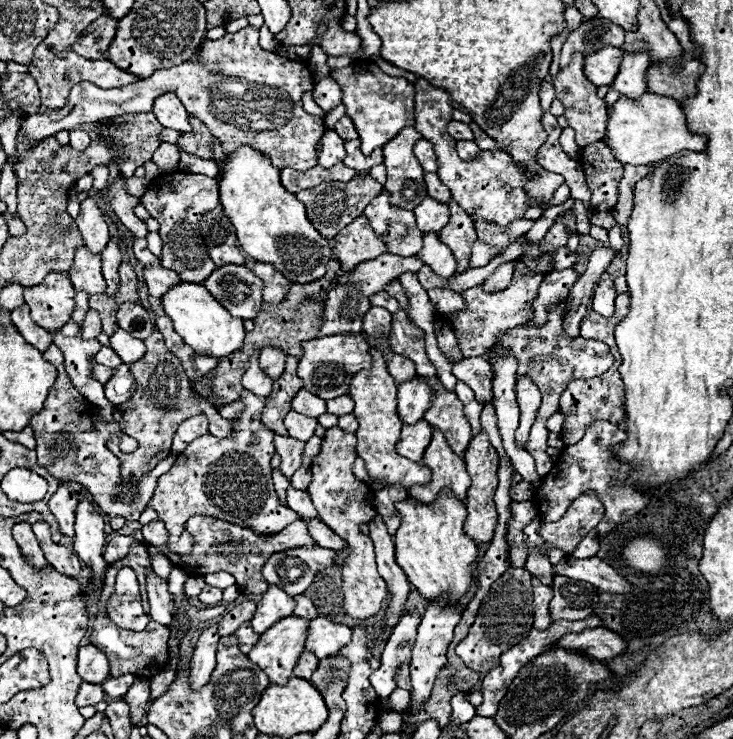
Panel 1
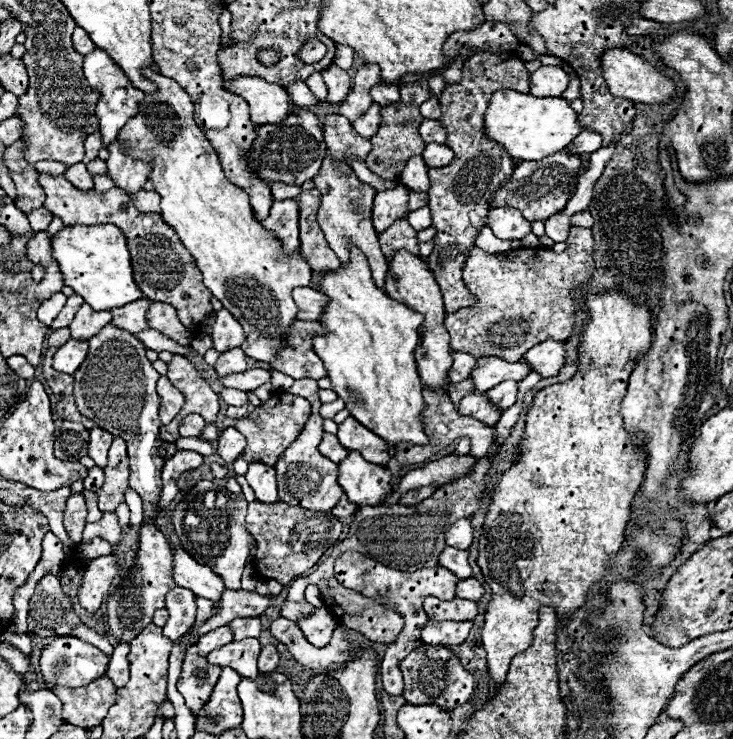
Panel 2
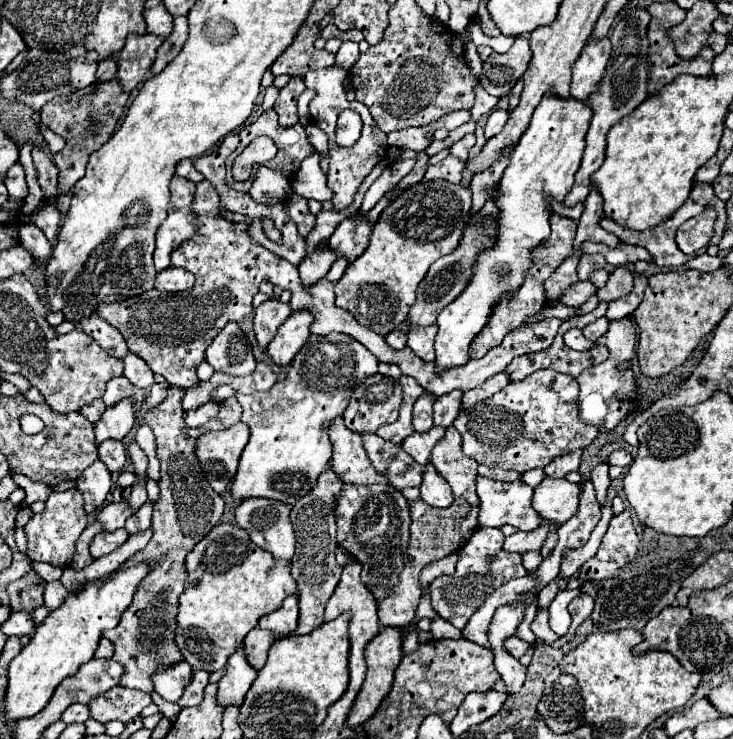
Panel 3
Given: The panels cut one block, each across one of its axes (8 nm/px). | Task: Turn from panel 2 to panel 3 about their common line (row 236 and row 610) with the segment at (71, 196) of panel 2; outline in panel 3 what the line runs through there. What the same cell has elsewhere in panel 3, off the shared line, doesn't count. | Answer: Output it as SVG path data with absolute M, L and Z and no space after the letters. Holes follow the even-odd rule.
M172 386L168 390L166 400L162 400L154 410L146 414L146 424L152 428L156 436L158 460L162 466L160 500L154 504L152 528L154 536L144 550L134 554L124 566L132 566L138 562L150 564L150 574L142 580L140 590L136 592L136 600L126 608L120 624L114 630L106 630L104 638L108 638L116 652L114 660L124 666L124 674L120 676L120 686L136 688L142 692L152 692L152 676L158 672L158 666L172 666L184 660L180 648L174 642L176 636L176 614L178 614L178 598L184 592L186 580L186 554L220 522L224 500L210 488L202 468L198 464L198 456L194 452L194 444L198 436L210 430L226 430L240 420L240 404L236 396L230 396L220 402L220 412L198 428L190 428L184 422L182 410L184 388Z

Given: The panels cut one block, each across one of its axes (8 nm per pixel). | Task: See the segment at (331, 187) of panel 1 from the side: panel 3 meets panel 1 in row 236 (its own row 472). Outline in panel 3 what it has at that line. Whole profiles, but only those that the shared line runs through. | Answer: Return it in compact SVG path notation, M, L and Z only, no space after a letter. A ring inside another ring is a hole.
M328 468L328 472L320 476L316 488L292 506L290 518L296 536L292 576L296 576L296 582L300 584L300 620L298 620L296 634L310 634L324 622L326 602L330 600L330 596L334 594L340 582L342 566L334 558L338 542L336 542L336 520L332 516L334 500L340 494L340 488L342 488L342 480L336 476L336 472L332 472L332 468Z

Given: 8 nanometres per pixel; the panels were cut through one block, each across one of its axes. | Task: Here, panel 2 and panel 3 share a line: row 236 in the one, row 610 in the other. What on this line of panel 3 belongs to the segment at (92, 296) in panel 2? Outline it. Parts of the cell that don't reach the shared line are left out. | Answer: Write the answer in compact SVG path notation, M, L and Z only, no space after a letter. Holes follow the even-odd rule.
M140 562L130 568L118 568L114 574L104 578L86 582L78 590L72 590L64 604L56 608L56 612L52 610L44 622L36 626L30 642L10 662L8 690L4 700L4 714L8 720L20 720L38 714L50 702L54 688L64 678L74 676L82 664L92 660L102 632L118 626L122 612L132 604L136 588L148 572L150 566Z

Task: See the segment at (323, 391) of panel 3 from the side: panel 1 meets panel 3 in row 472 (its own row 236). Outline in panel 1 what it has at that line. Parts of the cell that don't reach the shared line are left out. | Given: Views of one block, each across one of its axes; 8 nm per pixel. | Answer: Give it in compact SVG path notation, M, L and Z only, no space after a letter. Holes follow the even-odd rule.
M250 146L236 148L224 158L218 184L224 214L234 224L236 238L246 254L258 262L274 264L292 284L308 284L324 276L332 250L330 242L312 228L304 204L282 188L280 168L272 166L268 156Z

